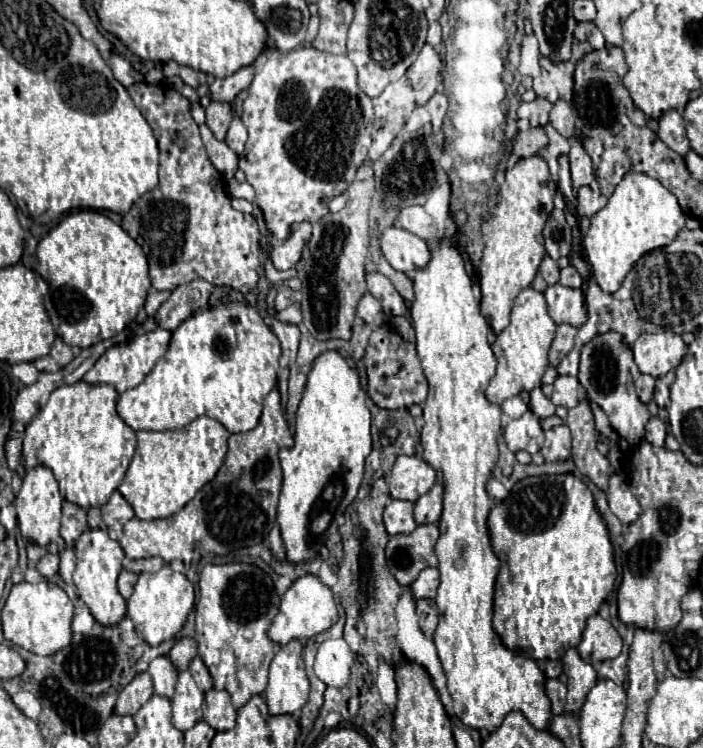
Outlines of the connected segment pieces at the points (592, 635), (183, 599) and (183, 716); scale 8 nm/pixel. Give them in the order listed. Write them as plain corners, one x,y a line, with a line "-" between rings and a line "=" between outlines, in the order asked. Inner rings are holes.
593,615
587,619
587,627
577,651
587,663
615,659
621,653
621,637
609,621
=
165,565
157,573
139,575
135,591
127,601
127,615
135,623
137,635
151,647
157,647
159,643
169,641
183,629
193,605
195,605
195,589
191,581
183,573
177,573
169,565
=
189,671
179,673
175,695
171,701
173,727
179,731
187,731
195,723
199,723
201,721
201,703
203,703
203,693
195,685
191,673

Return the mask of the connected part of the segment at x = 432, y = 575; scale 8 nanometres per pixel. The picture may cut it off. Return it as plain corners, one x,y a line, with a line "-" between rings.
429,567
419,573
417,581
411,585
411,591
415,599
435,599
437,587
439,587
439,571

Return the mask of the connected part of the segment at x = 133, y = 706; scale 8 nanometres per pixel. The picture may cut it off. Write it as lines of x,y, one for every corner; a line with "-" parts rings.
139,673
117,697
115,713
119,715
135,715
137,709
149,701
153,695
153,683
149,673

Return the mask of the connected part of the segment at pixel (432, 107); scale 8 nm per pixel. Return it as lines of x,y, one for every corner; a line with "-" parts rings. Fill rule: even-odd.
435,93
425,107
427,107
427,111
431,113
433,133
439,135
439,133
441,133
441,121
443,121
443,117
445,117
445,113
447,113
447,97
445,97
443,93

